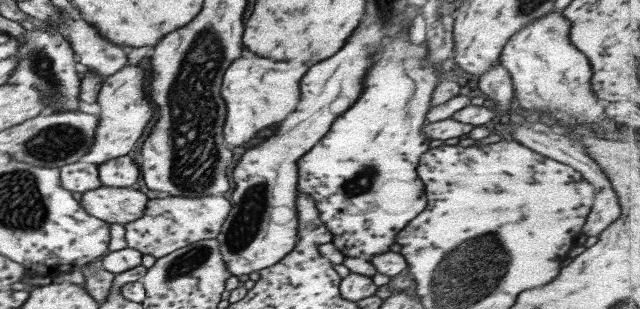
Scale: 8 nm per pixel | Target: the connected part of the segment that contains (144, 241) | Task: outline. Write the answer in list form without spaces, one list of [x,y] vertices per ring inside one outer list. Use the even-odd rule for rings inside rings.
[[[168,195],[150,199],[143,215],[138,220],[125,224],[126,242],[131,249],[139,250],[156,259],[166,256],[195,242],[215,239],[231,211],[233,204],[223,195],[199,197],[179,197]]]

